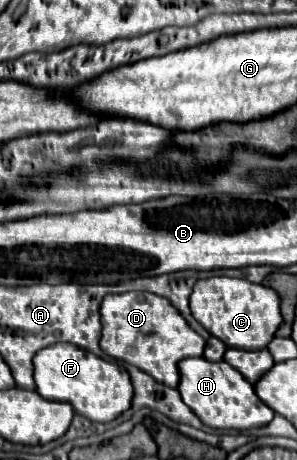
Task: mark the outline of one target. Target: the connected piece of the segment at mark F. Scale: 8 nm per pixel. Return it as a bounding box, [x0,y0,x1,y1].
[34,342,132,422]

